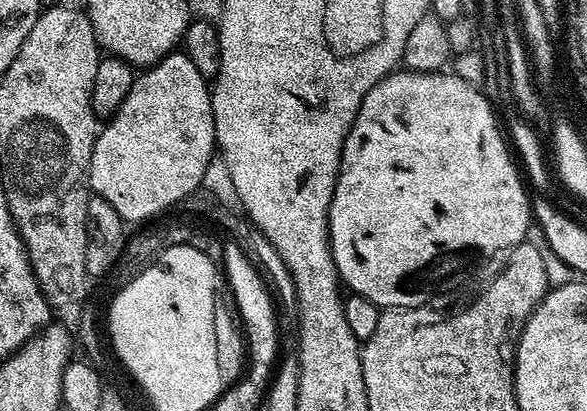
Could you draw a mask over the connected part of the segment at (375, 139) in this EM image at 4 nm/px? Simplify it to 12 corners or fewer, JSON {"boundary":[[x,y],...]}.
{"boundary":[[476,85],[365,94],[329,206],[340,281],[426,304],[526,241]]}

